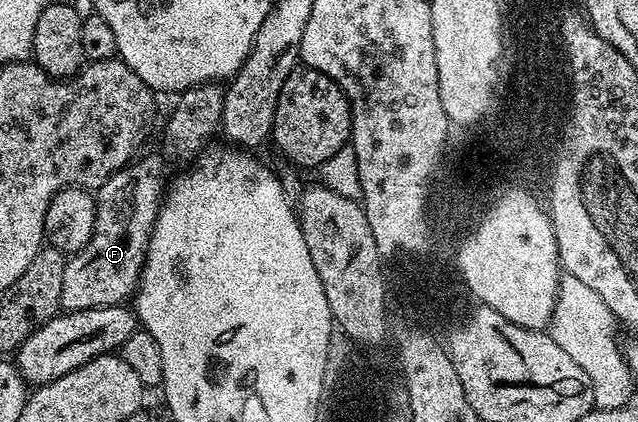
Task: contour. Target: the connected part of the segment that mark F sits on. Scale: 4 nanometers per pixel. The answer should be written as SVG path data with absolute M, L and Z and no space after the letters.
M144 156L112 174L108 182L97 188L92 238L79 252L73 253L64 266L60 305L65 311L103 308L122 304L133 297L142 274L142 264L146 261L158 208L162 205L163 195L168 188L168 177L171 175L164 157Z

